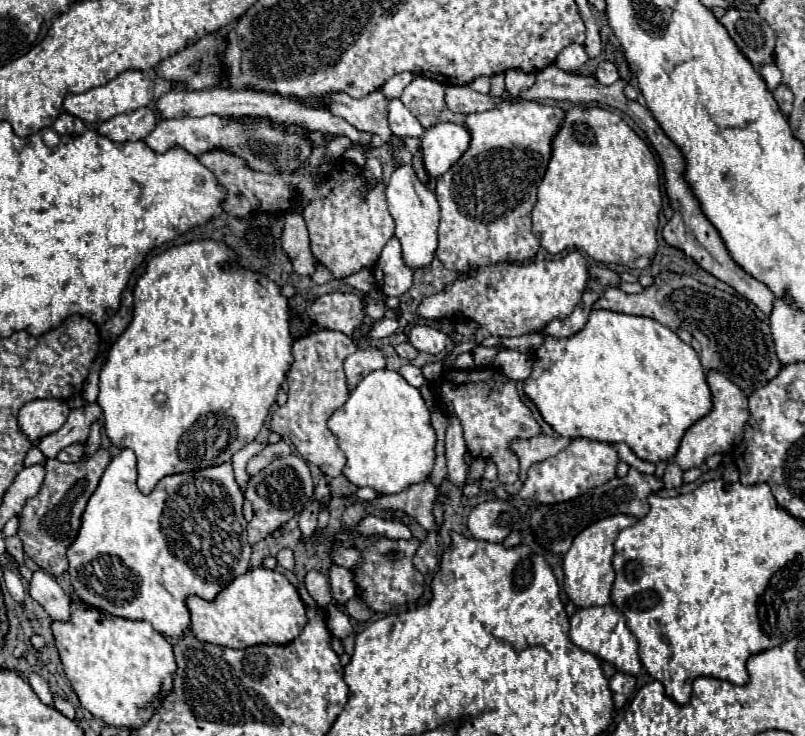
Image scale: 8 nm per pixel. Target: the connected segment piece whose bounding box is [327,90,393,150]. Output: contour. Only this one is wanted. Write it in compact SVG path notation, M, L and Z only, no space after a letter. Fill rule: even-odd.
M379 90L361 100L349 98L347 94L331 94L327 108L349 124L355 124L359 132L371 132L371 144L359 144L361 150L383 148L383 140L393 134L387 124L387 98Z

